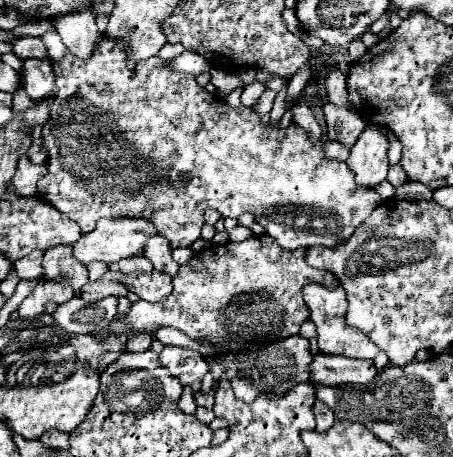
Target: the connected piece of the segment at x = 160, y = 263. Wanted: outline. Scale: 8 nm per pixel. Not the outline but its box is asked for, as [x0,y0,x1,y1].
[143,235,179,277]

